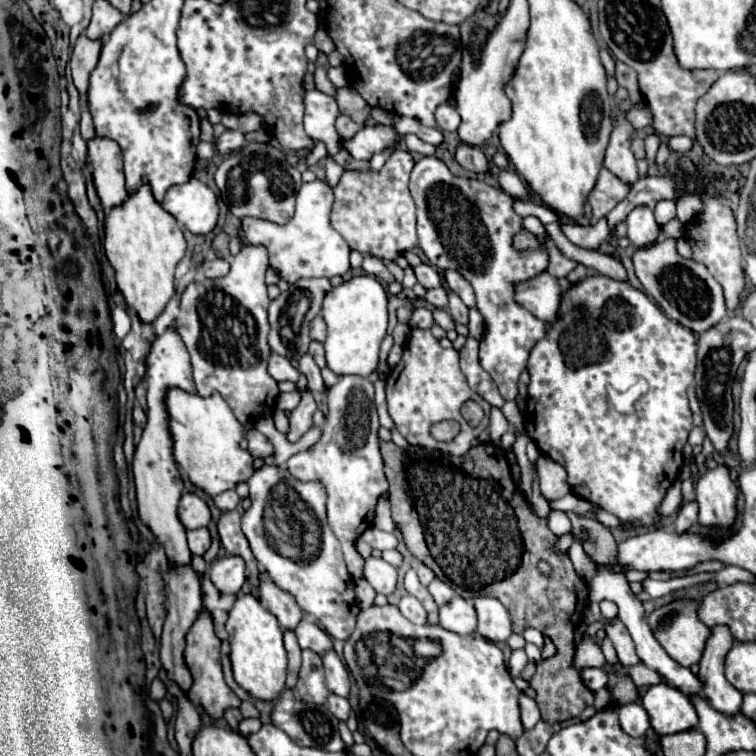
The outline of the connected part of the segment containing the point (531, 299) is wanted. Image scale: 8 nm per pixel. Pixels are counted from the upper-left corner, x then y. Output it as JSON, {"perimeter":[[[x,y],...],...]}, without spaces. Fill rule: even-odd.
{"perimeter":[[[541,272],[523,284],[515,284],[515,302],[543,322],[551,322],[559,310],[559,284],[549,272]]]}

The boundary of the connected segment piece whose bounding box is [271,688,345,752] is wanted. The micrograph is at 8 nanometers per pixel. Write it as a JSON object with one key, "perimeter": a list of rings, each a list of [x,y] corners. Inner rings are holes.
{"perimeter":[[[287,688],[279,700],[273,706],[273,714],[271,714],[273,724],[283,730],[287,736],[291,736],[291,740],[295,740],[295,744],[303,744],[303,746],[311,746],[311,748],[321,748],[321,750],[329,750],[329,752],[341,752],[345,750],[345,744],[339,736],[339,720],[335,720],[335,716],[331,716],[331,710],[327,708],[327,704],[317,706],[317,704],[307,704],[307,702],[299,702],[293,698],[293,690]]]}

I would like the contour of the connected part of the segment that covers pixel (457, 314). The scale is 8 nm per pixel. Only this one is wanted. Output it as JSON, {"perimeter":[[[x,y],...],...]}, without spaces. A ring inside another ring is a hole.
{"perimeter":[[[449,292],[449,314],[451,314],[451,318],[459,324],[467,324],[467,312],[469,312],[469,308],[459,300],[459,296]]]}

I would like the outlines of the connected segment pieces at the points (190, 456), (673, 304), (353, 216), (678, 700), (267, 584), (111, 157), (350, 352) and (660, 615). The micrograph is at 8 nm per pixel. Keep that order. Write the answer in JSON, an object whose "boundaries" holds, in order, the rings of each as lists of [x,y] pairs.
{"boundaries":[[[[169,388],[165,394],[165,408],[175,462],[187,480],[191,480],[197,488],[205,490],[209,496],[215,496],[235,488],[237,482],[247,480],[253,474],[255,458],[239,446],[243,426],[233,416],[229,404],[223,400],[223,396],[219,396],[219,392],[211,392],[211,396],[203,398],[199,394],[183,392],[181,388]]],[[[663,238],[651,246],[637,248],[631,260],[635,274],[643,284],[643,292],[651,296],[663,308],[663,312],[669,318],[677,320],[681,326],[701,334],[725,318],[727,306],[723,300],[721,284],[711,276],[705,264],[679,256],[675,250],[675,240]]],[[[397,148],[381,170],[345,170],[333,188],[335,202],[331,210],[331,226],[343,236],[351,250],[381,260],[395,260],[417,244],[415,202],[409,194],[409,174],[415,166],[407,150]]],[[[665,682],[649,686],[641,698],[641,704],[647,710],[651,726],[659,736],[683,732],[699,724],[691,700],[681,690]]],[[[261,570],[259,576],[259,600],[267,604],[267,610],[277,616],[279,626],[285,630],[295,630],[299,620],[303,618],[301,608],[295,604],[295,596],[289,592],[283,592],[269,576]]],[[[95,136],[87,140],[87,148],[89,160],[95,166],[93,182],[103,208],[107,210],[121,204],[127,198],[127,188],[123,176],[123,154],[119,152],[119,144],[115,144],[115,140],[103,140],[103,136]]],[[[353,276],[343,284],[331,288],[323,298],[321,316],[327,324],[327,366],[335,374],[357,374],[369,376],[379,364],[379,346],[387,334],[387,292],[381,282],[373,276]]],[[[675,600],[671,604],[665,604],[651,612],[649,626],[657,638],[657,642],[663,646],[663,650],[681,666],[689,668],[701,660],[705,640],[709,636],[709,628],[697,620],[697,602],[695,600]]]]}

